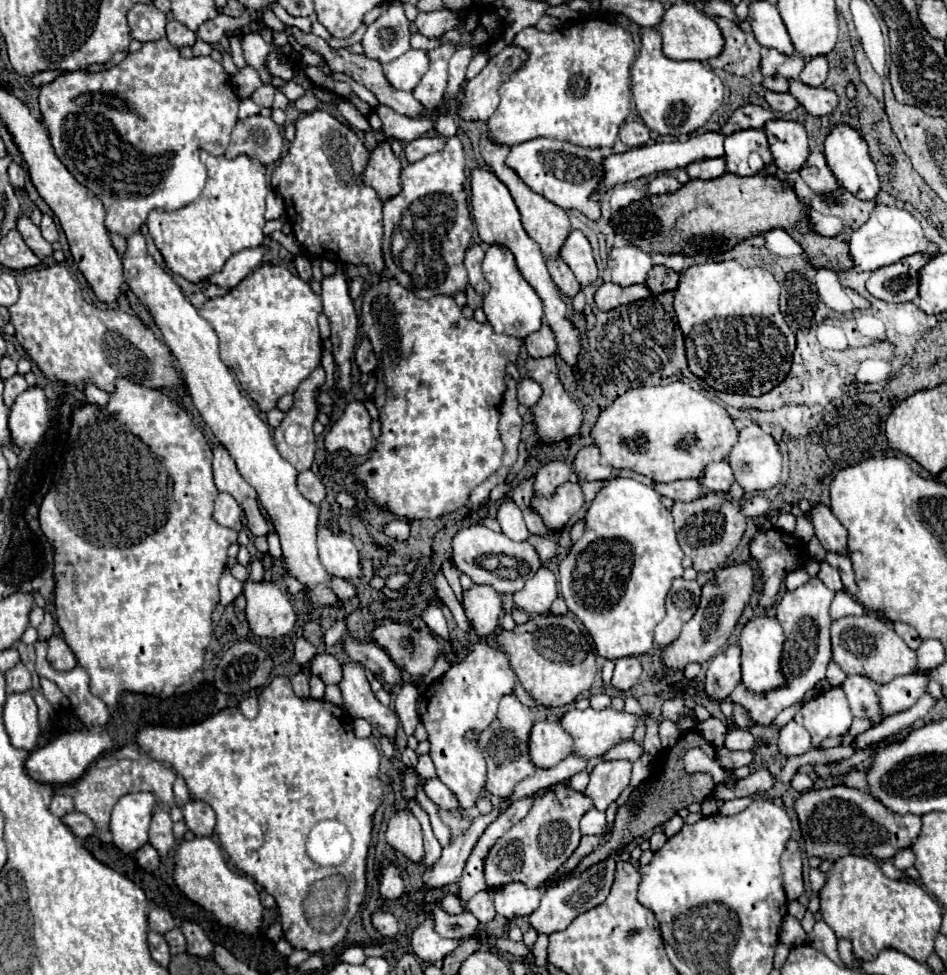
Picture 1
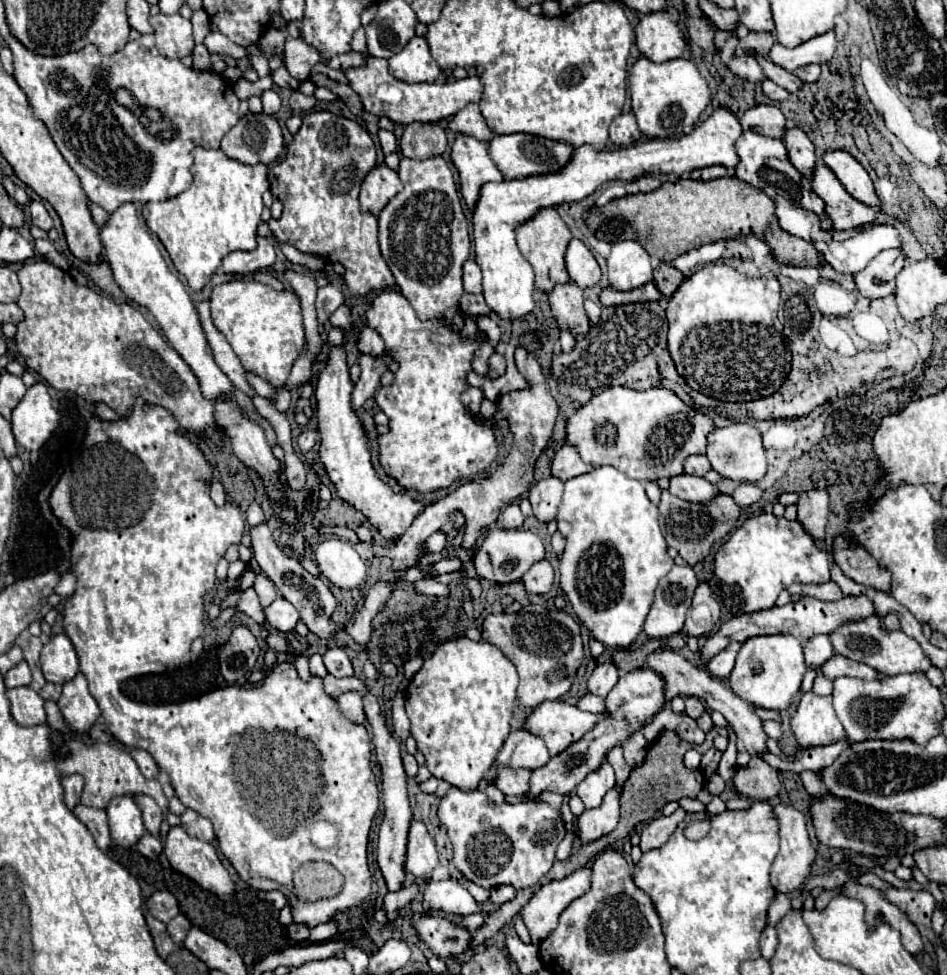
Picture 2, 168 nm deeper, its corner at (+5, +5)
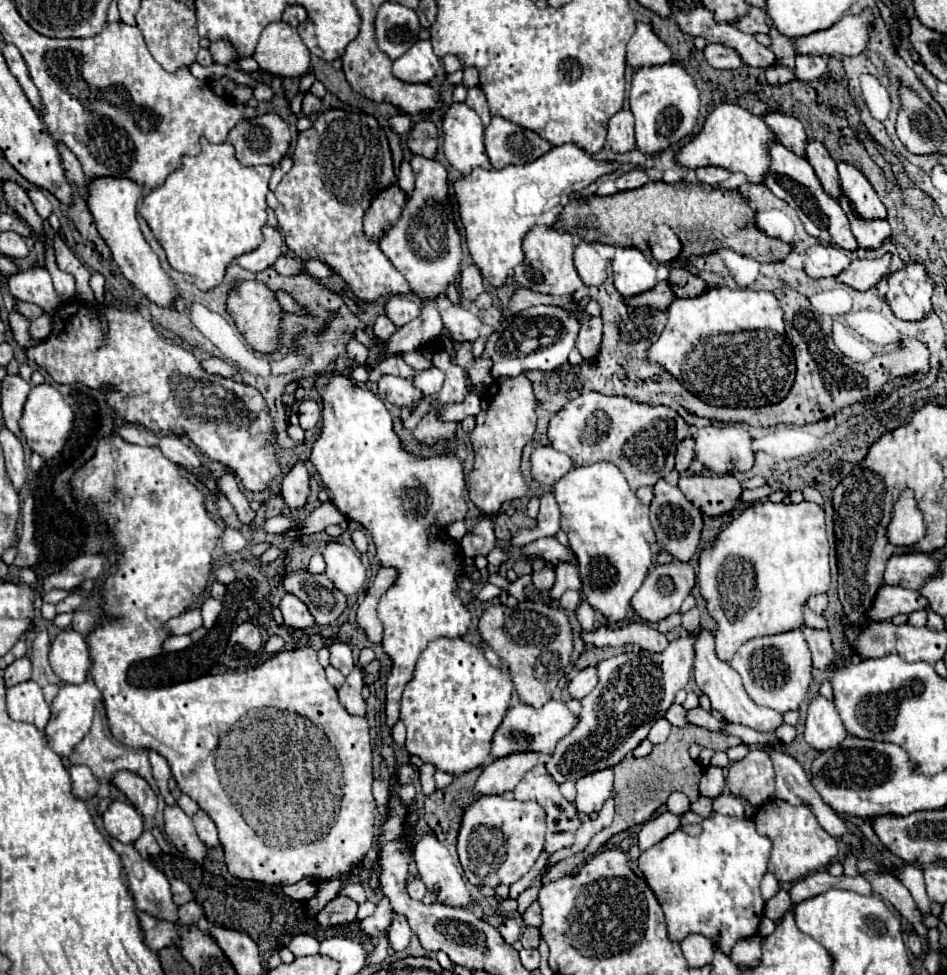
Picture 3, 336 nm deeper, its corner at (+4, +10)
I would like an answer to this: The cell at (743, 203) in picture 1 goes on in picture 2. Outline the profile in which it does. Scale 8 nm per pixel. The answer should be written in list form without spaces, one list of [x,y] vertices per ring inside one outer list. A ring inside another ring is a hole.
[[[737,176],[715,178],[711,182],[699,182],[699,180],[691,180],[691,178],[679,178],[675,182],[665,182],[665,184],[661,184],[653,192],[623,196],[623,198],[611,200],[603,208],[593,206],[589,210],[585,222],[587,222],[587,228],[599,240],[607,240],[607,242],[635,240],[635,242],[639,242],[649,252],[651,258],[655,258],[659,262],[671,262],[679,254],[685,254],[685,252],[689,252],[693,248],[699,248],[703,244],[709,244],[709,242],[729,240],[729,238],[737,238],[737,236],[755,234],[755,236],[763,238],[771,246],[775,258],[781,264],[787,264],[787,266],[823,266],[825,264],[823,262],[823,256],[815,250],[815,246],[813,246],[811,240],[795,238],[793,234],[787,234],[779,226],[779,220],[775,218],[775,202],[771,198],[767,194],[763,194],[755,186],[747,186],[747,182],[739,180]]]

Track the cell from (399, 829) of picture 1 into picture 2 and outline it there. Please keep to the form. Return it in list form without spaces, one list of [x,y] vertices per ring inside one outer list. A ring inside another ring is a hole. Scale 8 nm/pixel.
[[[413,820],[409,826],[409,836],[407,836],[405,870],[411,872],[417,880],[427,880],[437,864],[439,864],[437,850],[425,824]]]

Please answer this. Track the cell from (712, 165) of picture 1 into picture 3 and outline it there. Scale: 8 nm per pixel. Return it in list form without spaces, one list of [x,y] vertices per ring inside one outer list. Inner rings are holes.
[[[700,167],[700,169],[696,169],[696,177],[704,185],[718,187],[720,183],[724,183],[730,177],[730,173],[726,169],[720,169],[720,167]]]

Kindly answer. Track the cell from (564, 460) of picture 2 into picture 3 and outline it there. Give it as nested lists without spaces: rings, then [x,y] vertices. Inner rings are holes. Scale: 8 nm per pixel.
[[[538,447],[530,457],[530,473],[534,481],[548,487],[552,487],[560,477],[564,477],[572,467],[572,459],[552,447]]]

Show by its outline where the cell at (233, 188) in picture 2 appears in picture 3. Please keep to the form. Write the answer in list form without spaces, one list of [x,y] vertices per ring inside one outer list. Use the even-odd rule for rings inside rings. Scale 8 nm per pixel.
[[[204,137],[200,139],[202,151],[196,157],[182,157],[180,169],[168,175],[168,181],[162,187],[152,189],[138,207],[138,213],[146,219],[158,243],[164,247],[168,263],[180,271],[194,277],[196,287],[200,291],[210,291],[218,287],[224,279],[226,267],[240,255],[254,251],[262,243],[262,227],[266,223],[266,193],[268,181],[272,175],[270,165],[244,167],[234,157],[234,149],[230,143],[208,143]]]

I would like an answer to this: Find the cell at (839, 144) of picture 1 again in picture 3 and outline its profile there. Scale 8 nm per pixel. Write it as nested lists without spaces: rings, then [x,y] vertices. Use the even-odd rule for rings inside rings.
[[[838,163],[838,173],[840,173],[840,183],[842,191],[852,203],[852,209],[856,209],[858,217],[864,219],[886,219],[886,207],[878,199],[876,191],[868,183],[868,179],[852,165],[848,163]]]

